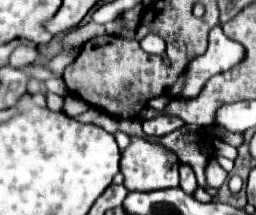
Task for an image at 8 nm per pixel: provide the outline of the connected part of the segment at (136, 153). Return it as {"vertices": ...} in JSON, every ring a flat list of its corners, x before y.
{"vertices":[[131,139,131,145,121,153,121,173,125,177,123,185,129,191,155,191,179,185,179,157,165,147,151,145,143,139]]}

